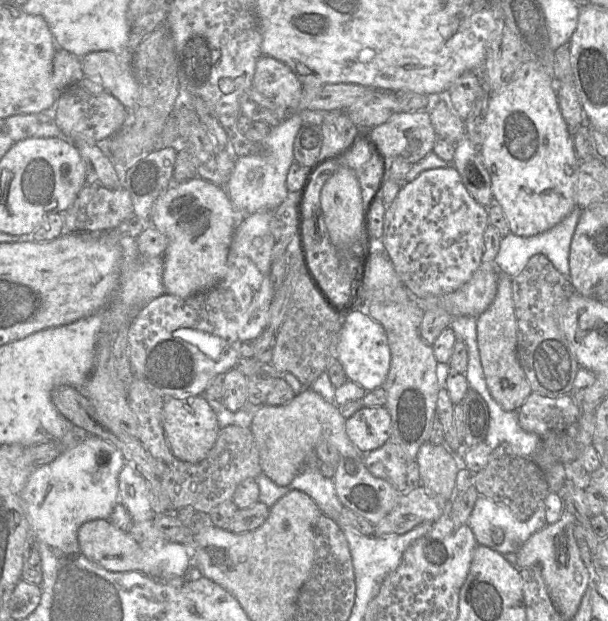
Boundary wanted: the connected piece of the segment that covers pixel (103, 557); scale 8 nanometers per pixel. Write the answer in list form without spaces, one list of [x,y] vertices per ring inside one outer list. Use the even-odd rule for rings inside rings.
[[[109,519],[83,523],[77,538],[82,553],[104,569],[148,574],[144,567],[144,554],[136,540],[129,532],[115,527]]]

